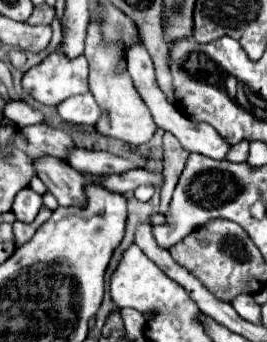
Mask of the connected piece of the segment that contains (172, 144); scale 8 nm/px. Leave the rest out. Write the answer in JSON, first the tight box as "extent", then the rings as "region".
{"extent":[161,134,189,214],"region":[[[165,134],[163,136],[163,142],[165,142],[165,184],[163,184],[163,190],[161,190],[161,214],[167,214],[169,212],[169,204],[171,204],[171,194],[177,186],[177,180],[185,168],[185,162],[189,158],[189,152],[185,148],[179,146],[179,140],[173,136],[173,134]]]}

